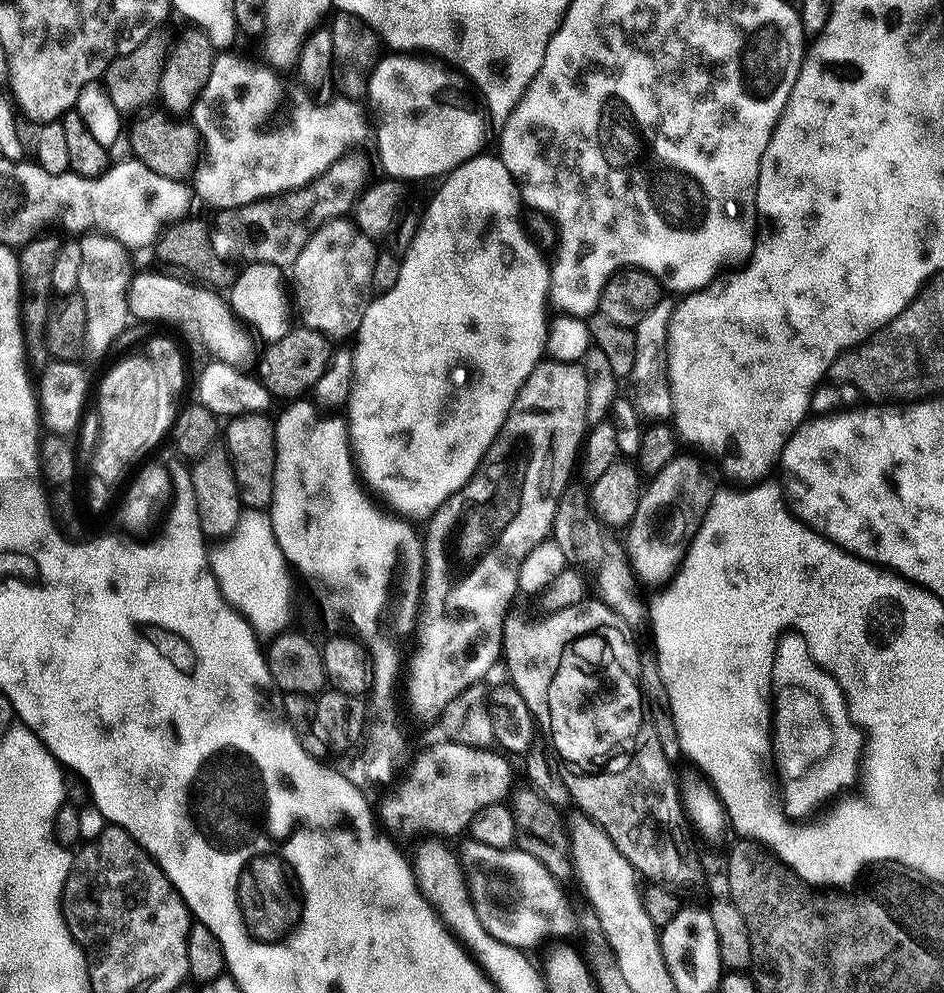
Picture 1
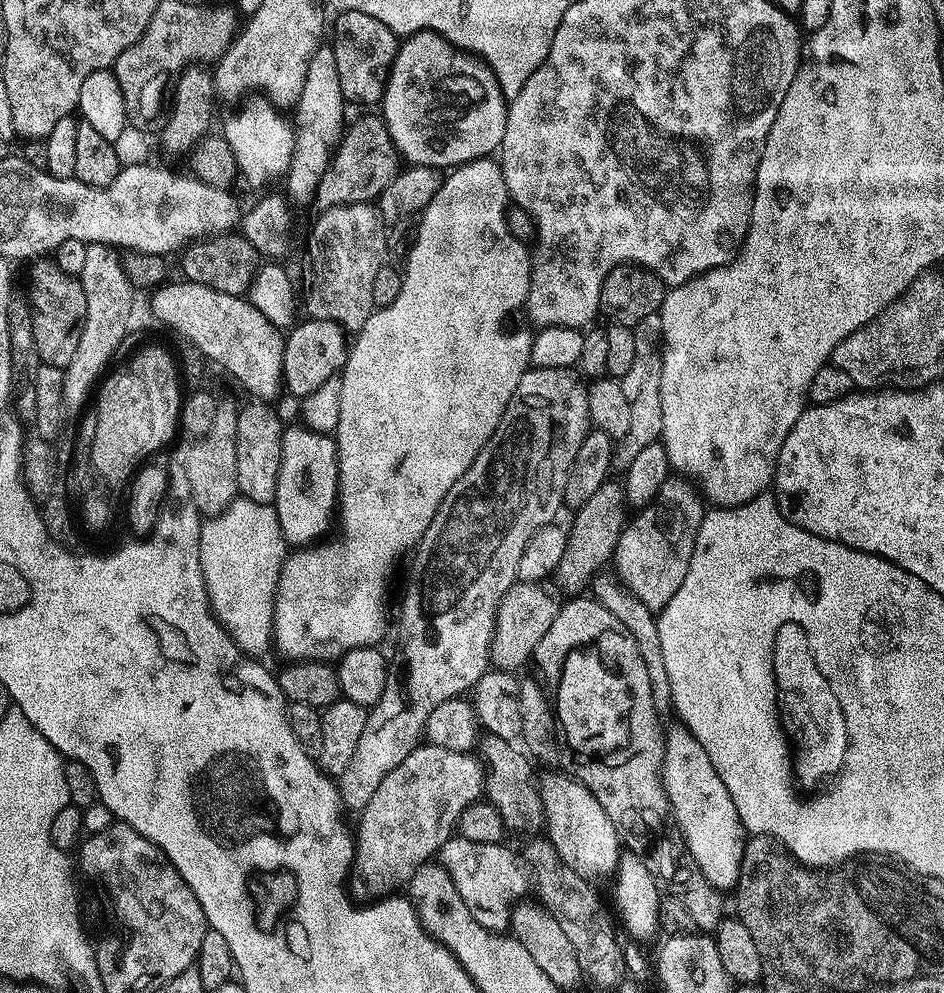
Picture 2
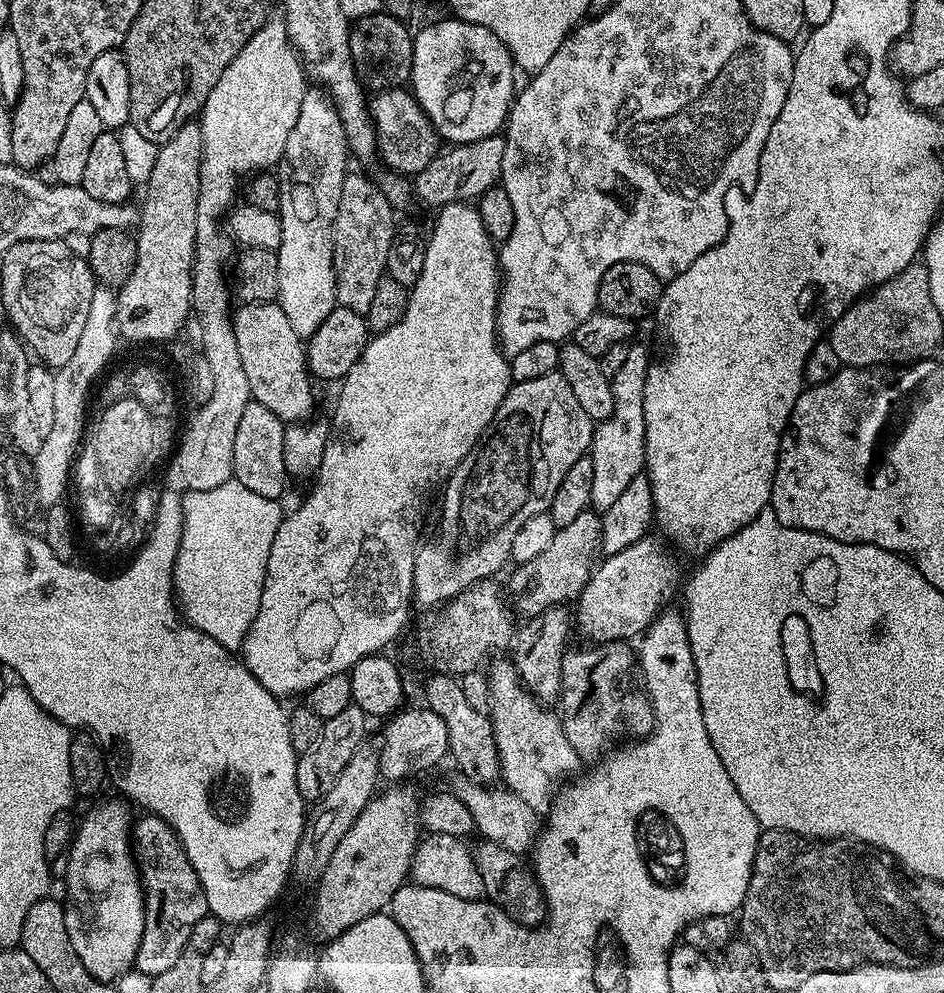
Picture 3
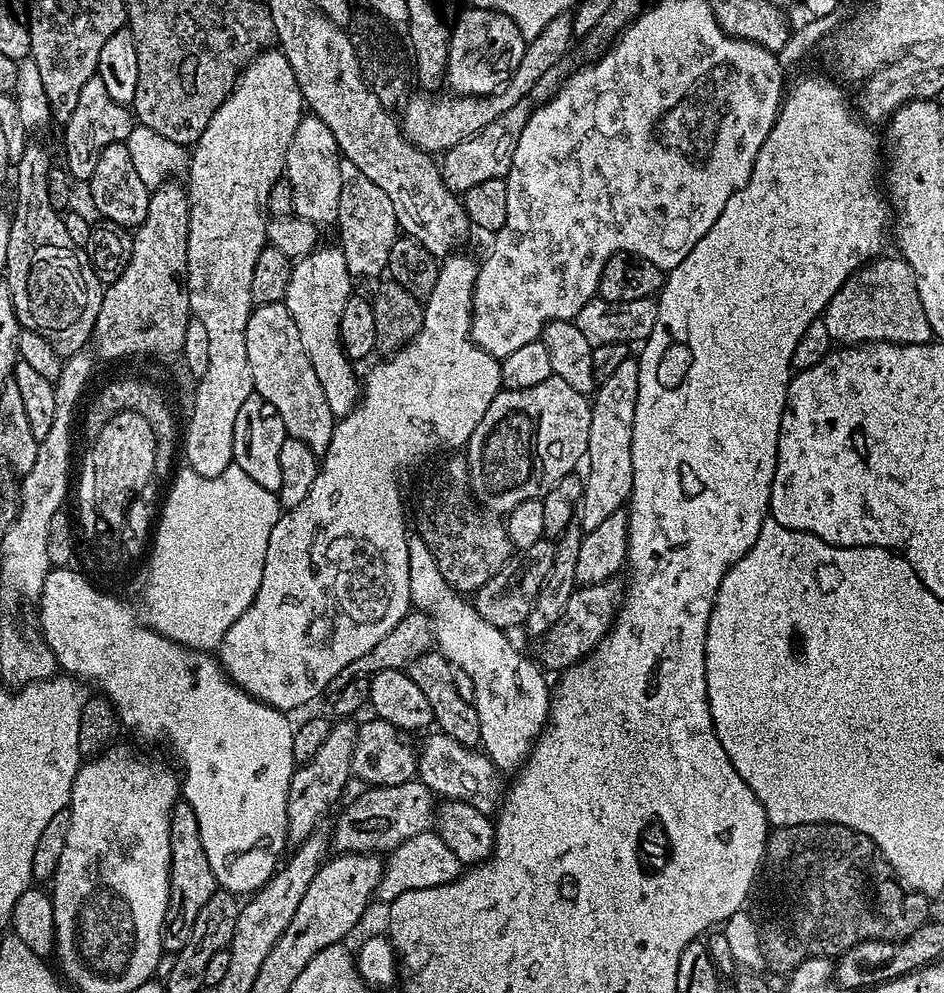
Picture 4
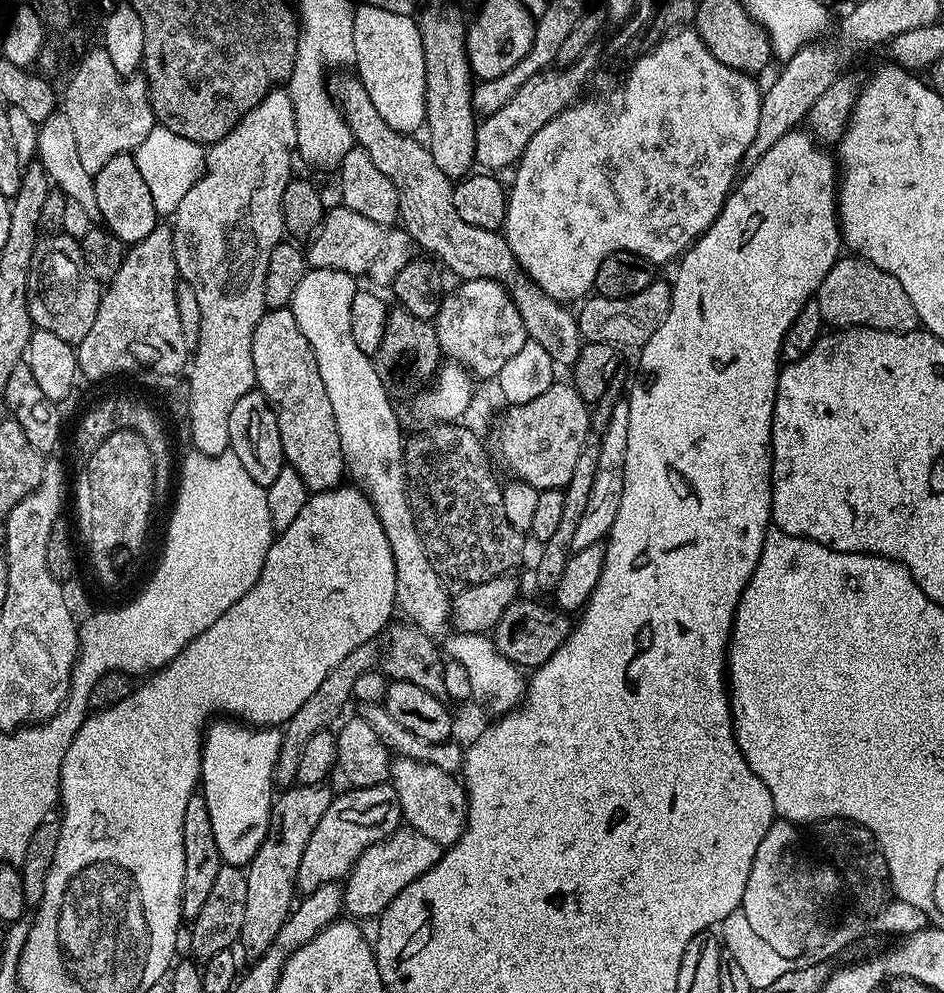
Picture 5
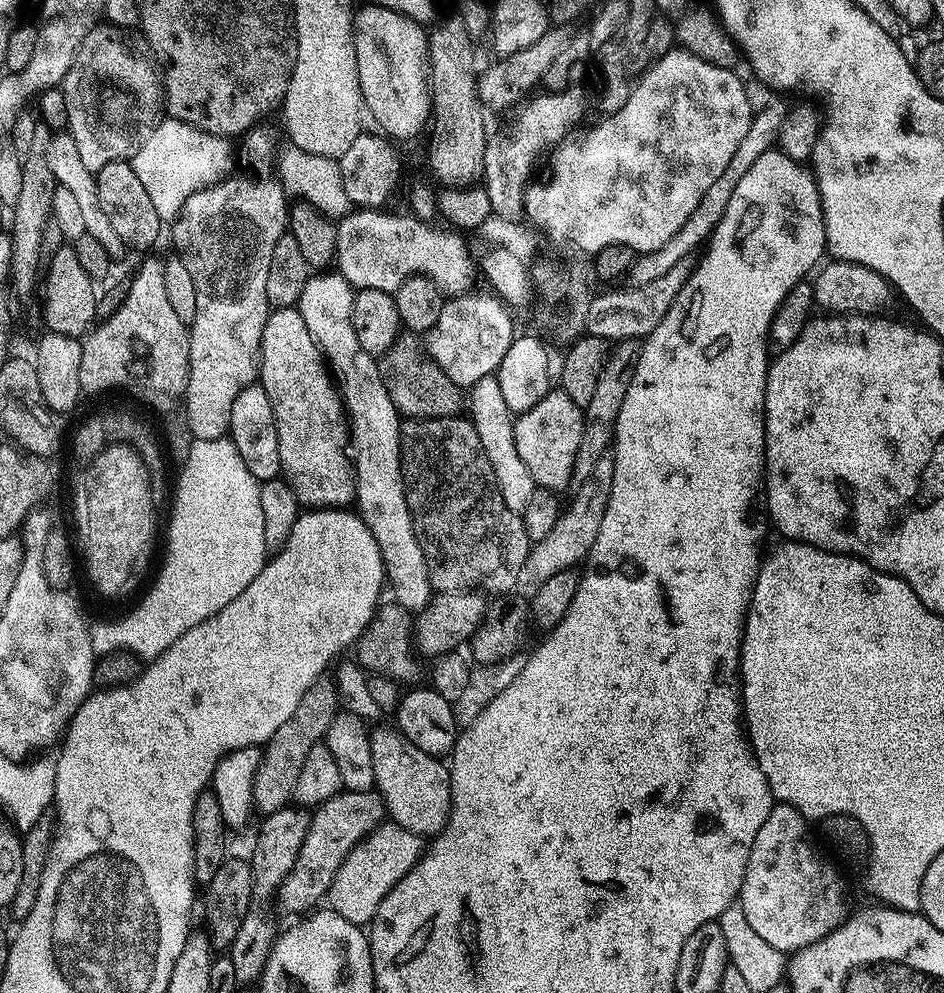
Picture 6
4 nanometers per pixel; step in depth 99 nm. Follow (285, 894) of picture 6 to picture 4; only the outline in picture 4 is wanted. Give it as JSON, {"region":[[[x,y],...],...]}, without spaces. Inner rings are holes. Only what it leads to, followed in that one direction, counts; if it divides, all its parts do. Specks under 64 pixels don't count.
{"region":[[[419,778],[407,780],[393,788],[372,786],[364,791],[368,792],[354,797],[348,805],[345,803],[339,809],[340,817],[330,828],[330,844],[337,853],[387,854],[418,834],[433,831],[438,800]]]}

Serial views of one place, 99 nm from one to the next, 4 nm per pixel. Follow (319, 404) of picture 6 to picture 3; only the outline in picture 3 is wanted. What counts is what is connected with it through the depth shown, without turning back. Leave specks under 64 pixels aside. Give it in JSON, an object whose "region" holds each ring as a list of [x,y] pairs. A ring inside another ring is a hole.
{"region":[[[279,303],[237,307],[232,316],[232,329],[242,357],[242,370],[246,370],[246,382],[250,382],[252,400],[266,406],[266,410],[274,410],[285,422],[307,421],[313,415],[316,396],[312,393],[314,380],[308,370],[306,344],[301,336],[294,334],[294,326],[290,326]]]}

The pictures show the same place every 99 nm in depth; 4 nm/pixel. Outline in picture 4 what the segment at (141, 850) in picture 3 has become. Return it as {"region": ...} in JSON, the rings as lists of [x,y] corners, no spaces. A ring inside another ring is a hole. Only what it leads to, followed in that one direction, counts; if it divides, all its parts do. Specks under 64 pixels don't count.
{"region":[[[184,799],[176,801],[170,822],[170,898],[162,930],[162,942],[165,953],[175,954],[190,942],[190,930],[201,912],[202,906],[210,902],[210,898],[218,891],[214,878],[214,870],[210,870],[210,862],[206,858],[206,850],[202,850],[202,834],[198,834],[198,818],[194,818],[194,810]]]}

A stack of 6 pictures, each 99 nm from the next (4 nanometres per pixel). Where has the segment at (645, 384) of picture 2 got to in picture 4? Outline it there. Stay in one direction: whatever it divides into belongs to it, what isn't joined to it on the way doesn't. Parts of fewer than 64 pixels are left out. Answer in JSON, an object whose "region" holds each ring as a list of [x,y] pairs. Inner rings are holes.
{"region":[[[629,358],[610,374],[610,378],[599,381],[591,401],[590,438],[586,453],[586,464],[592,469],[583,477],[584,497],[580,499],[578,517],[584,532],[595,530],[610,514],[621,511],[632,497],[634,482],[634,458],[630,454],[634,406],[638,406],[639,359]]]}

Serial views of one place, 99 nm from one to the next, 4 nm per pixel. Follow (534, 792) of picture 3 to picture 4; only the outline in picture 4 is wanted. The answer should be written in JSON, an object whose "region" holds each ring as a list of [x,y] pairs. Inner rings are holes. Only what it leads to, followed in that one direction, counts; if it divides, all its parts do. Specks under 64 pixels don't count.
{"region":[[[418,534],[409,535],[408,549],[410,550],[410,598],[412,608],[417,612],[424,612],[432,623],[432,635],[438,651],[452,663],[453,668],[465,672],[474,682],[474,698],[472,703],[478,710],[478,726],[480,727],[479,747],[485,756],[489,756],[501,773],[515,773],[523,765],[531,752],[536,739],[540,737],[548,723],[548,709],[550,707],[550,684],[544,681],[545,673],[535,659],[527,660],[518,649],[512,645],[507,631],[490,626],[486,618],[477,614],[475,607],[468,604],[463,595],[449,586],[446,578],[438,571],[438,562],[434,554],[422,542]]]}

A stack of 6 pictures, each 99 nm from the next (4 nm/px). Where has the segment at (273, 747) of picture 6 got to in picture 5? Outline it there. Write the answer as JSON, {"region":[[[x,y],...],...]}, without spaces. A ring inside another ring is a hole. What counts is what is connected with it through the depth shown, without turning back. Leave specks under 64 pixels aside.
{"region":[[[376,640],[363,643],[362,646],[352,650],[346,658],[342,658],[342,662],[326,676],[325,681],[318,686],[318,689],[314,690],[310,698],[306,698],[306,702],[285,724],[280,743],[279,762],[276,765],[275,783],[279,787],[289,787],[295,781],[298,762],[305,750],[306,743],[310,742],[310,738],[316,733],[331,729],[341,719],[340,714],[343,712],[344,706],[353,697],[352,692],[358,675],[373,671],[379,665],[382,655],[379,644],[380,642]]]}

